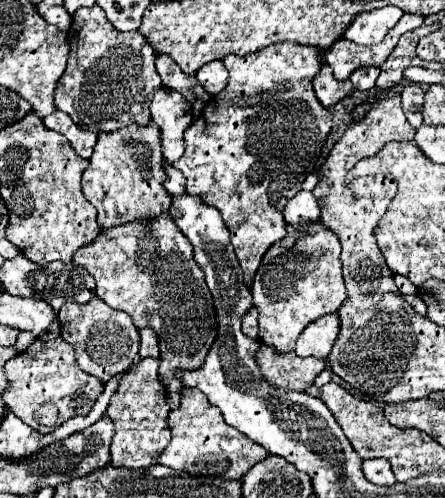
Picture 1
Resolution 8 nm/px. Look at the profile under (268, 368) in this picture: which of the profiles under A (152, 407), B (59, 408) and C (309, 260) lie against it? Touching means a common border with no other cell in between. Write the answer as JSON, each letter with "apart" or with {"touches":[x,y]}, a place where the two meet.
{"A":"apart","B":"apart","C":{"touches":[275,349]}}

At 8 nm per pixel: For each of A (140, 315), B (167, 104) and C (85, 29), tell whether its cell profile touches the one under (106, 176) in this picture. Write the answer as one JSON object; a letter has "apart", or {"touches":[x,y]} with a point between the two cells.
{"A":{"touches":[136,220]},"B":{"touches":[159,138]},"C":{"touches":[126,126]}}

